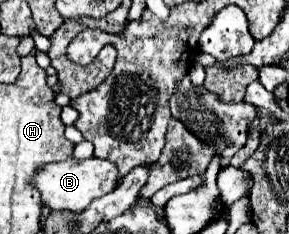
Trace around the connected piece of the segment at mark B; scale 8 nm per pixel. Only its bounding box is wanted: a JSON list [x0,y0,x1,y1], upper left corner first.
[31,158,119,212]

